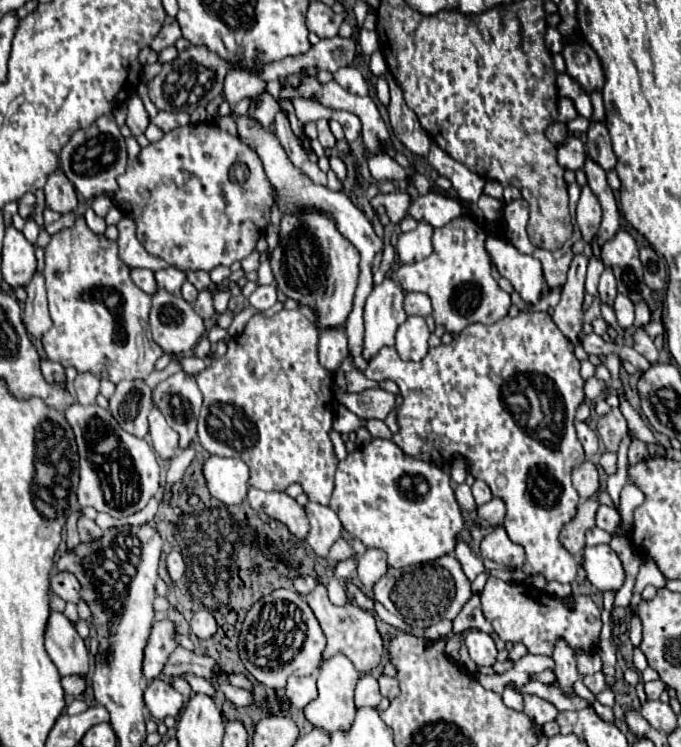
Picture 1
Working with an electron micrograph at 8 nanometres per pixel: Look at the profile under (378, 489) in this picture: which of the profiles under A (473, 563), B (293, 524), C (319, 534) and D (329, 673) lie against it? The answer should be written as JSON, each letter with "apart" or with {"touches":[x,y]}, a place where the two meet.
{"A":{"touches":[455,546]},"B":"apart","C":{"touches":[337,516]},"D":"apart"}

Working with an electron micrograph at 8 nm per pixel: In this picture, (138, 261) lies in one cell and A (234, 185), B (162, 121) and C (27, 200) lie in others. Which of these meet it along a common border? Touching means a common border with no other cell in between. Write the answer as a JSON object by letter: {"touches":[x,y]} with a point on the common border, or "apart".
{"A":{"touches":[141,243]},"B":"apart","C":"apart"}

